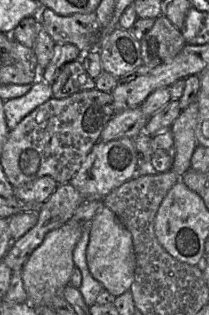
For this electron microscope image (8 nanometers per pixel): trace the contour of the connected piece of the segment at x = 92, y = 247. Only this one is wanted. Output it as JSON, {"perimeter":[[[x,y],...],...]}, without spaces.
{"perimeter":[[[105,205],[90,222],[86,262],[93,278],[113,296],[117,297],[130,289],[135,274],[135,253],[131,233],[118,217]]]}

